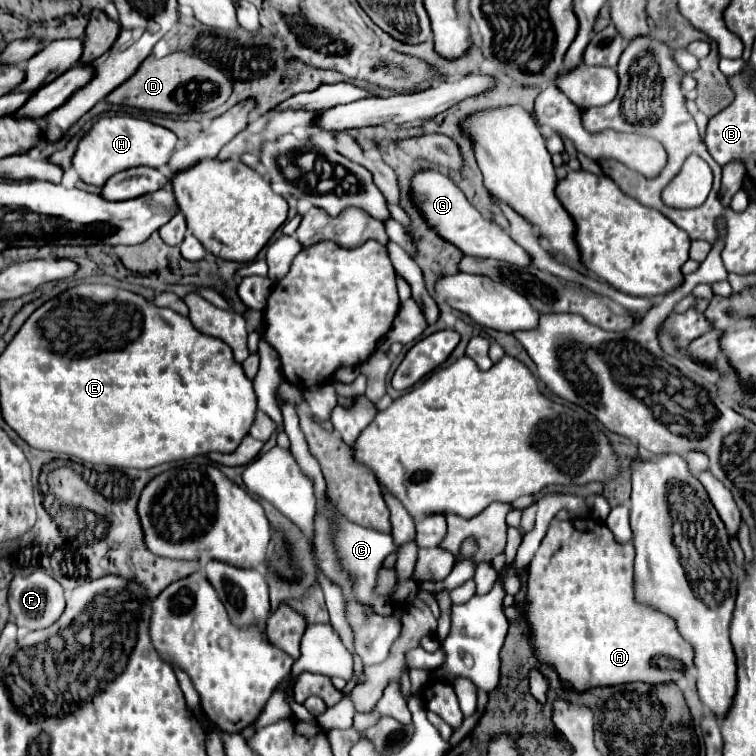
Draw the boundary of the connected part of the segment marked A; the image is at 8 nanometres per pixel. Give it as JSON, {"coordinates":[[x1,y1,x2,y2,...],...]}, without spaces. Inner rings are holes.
{"coordinates":[[552,519,550,521,550,527,544,535,544,539,534,555,534,559,528,566,528,580,526,591,526,603,524,607,508,607,506,609,506,617,508,619,522,619,525,618,530,627,532,627,532,643,536,645,534,647,534,653,540,661,544,663,550,663,554,665,554,669,558,671,560,679,570,685,574,691,588,691,592,687,608,687,608,685,622,685,622,683,632,683,632,681,642,681,642,683,670,683,670,681,678,681,686,669,694,667,694,655,692,655,692,645,688,641,682,639,682,635,676,631,676,623,670,615,664,615,662,611,656,611,654,607,648,607,648,605,642,605,634,599,634,547,632,547,632,541,628,543,616,543,612,531,608,531,606,523,602,521,596,521,596,519,570,519,570,521,558,521,558,519]]}

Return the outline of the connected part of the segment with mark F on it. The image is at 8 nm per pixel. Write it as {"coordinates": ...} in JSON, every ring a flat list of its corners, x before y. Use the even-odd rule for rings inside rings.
{"coordinates":[[34,571,28,577,14,577,8,603,16,625,30,631,50,627,66,607,62,585,44,571]]}

